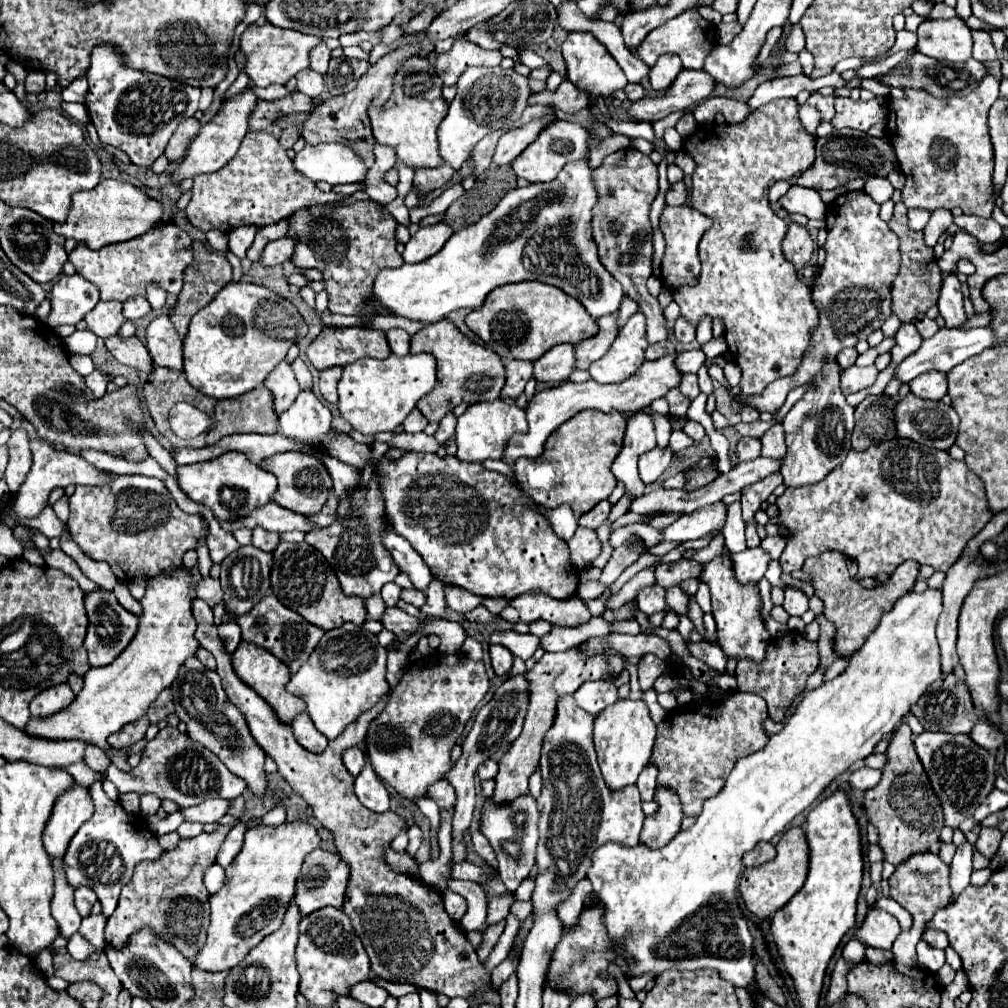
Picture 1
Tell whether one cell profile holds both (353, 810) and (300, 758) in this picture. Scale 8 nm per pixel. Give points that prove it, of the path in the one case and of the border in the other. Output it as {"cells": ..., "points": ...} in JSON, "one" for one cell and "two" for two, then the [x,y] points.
{"cells":"one","points":[[346,806]]}

